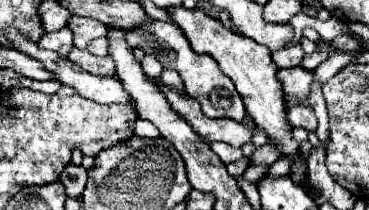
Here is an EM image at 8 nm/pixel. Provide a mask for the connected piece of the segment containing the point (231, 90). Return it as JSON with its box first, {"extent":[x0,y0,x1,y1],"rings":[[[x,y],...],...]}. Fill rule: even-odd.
{"extent":[123,20,247,122],"rings":[[[151,20],[147,26],[139,26],[139,30],[123,30],[123,32],[127,44],[131,44],[131,50],[141,48],[147,56],[155,56],[165,68],[173,68],[181,74],[185,82],[185,92],[201,104],[203,114],[207,114],[209,118],[231,118],[235,122],[243,122],[247,112],[233,82],[219,70],[219,64],[209,54],[197,54],[191,48],[187,36],[183,34],[183,30],[177,28],[177,24]]]}

